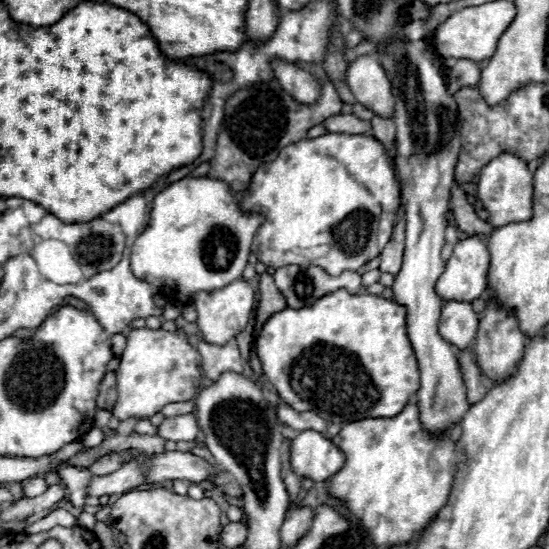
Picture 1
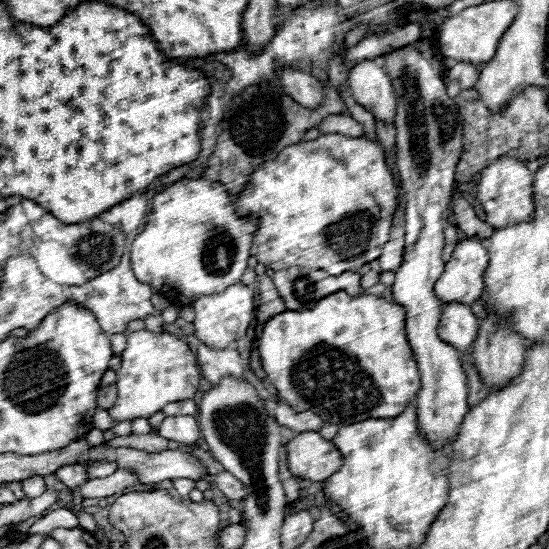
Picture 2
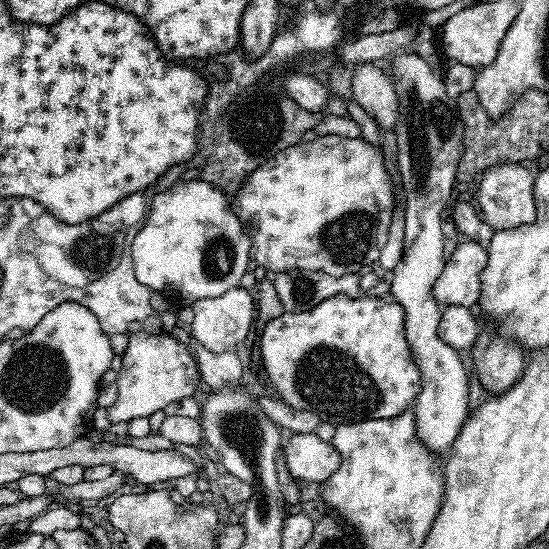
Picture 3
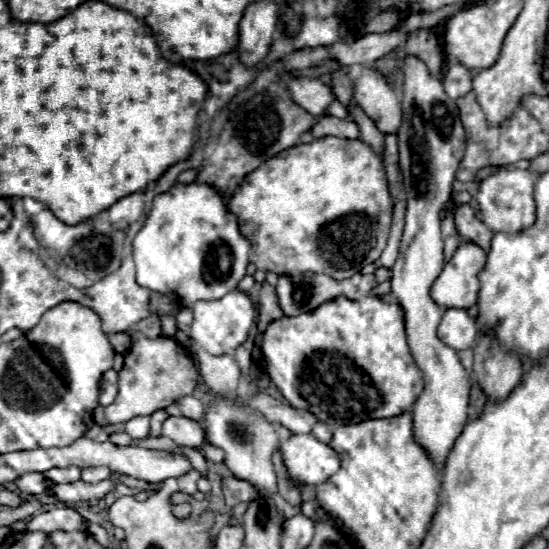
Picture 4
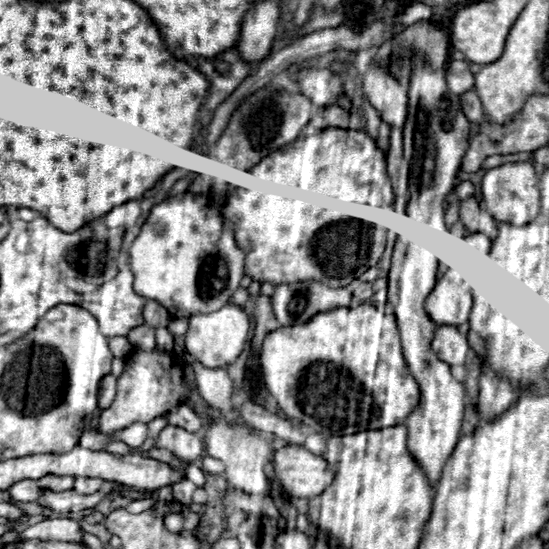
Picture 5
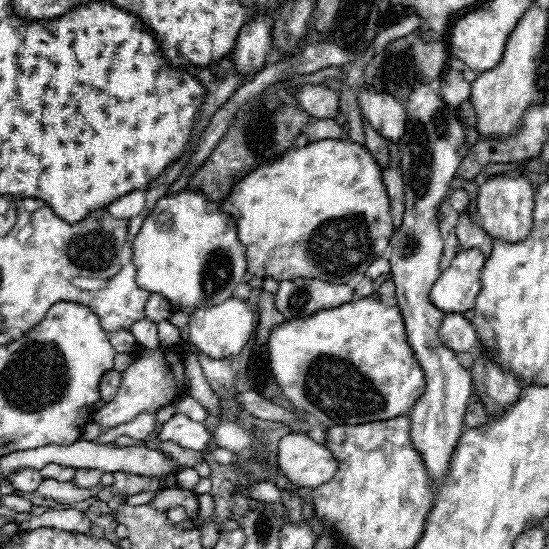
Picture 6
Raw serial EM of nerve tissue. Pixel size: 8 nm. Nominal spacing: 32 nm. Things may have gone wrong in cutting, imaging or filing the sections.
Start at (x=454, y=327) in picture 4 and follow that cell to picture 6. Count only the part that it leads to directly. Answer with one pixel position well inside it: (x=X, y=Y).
(x=457, y=333)

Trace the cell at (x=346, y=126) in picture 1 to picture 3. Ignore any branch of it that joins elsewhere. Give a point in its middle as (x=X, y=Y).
(x=332, y=125)

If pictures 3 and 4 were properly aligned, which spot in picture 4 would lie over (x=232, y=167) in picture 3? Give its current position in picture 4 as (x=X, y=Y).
(x=232, y=167)

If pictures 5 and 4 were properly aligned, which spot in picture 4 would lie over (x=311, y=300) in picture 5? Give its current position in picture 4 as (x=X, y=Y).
(x=314, y=294)

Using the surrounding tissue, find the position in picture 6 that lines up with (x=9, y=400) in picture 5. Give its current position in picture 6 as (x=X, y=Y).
(x=10, y=397)

